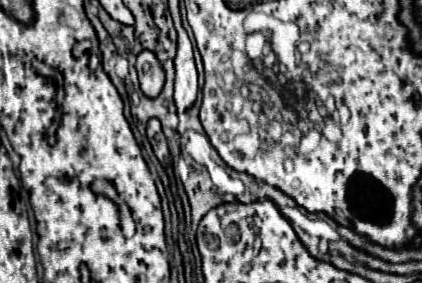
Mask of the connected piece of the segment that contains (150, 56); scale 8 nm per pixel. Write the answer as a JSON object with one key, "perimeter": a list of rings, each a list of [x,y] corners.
{"perimeter":[[[142,51],[136,61],[140,89],[146,97],[158,97],[164,85],[164,71],[152,51]]]}

